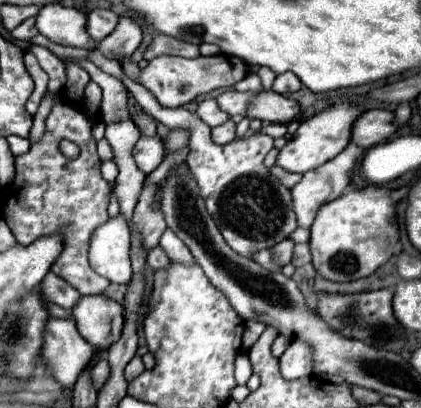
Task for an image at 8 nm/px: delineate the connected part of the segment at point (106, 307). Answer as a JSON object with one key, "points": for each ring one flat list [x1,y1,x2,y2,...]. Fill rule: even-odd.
{"points":[[83,296,73,310,79,334,99,352,99,356,121,338,123,308,105,296]]}

